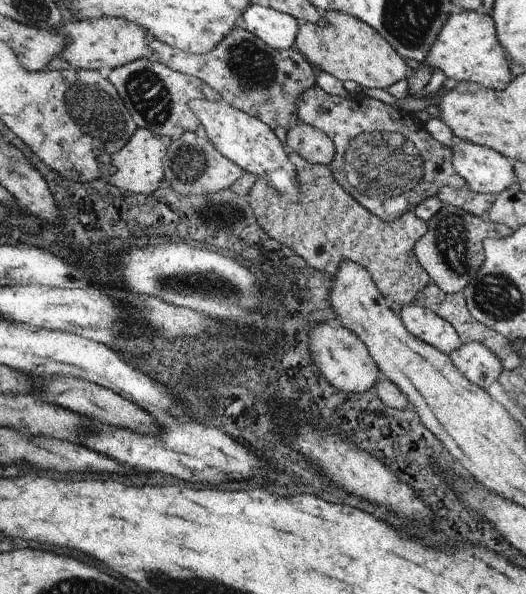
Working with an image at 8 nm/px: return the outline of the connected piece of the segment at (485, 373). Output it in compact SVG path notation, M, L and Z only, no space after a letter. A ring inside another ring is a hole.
M480 342L462 344L448 355L463 377L482 390L488 390L503 371L500 358L488 349L487 345Z

